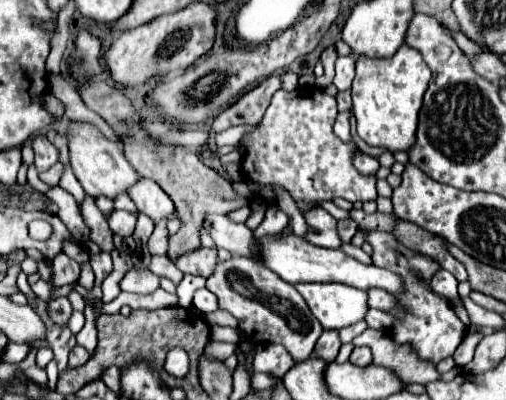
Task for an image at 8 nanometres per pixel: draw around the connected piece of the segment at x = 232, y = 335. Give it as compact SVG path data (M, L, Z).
M211 326L211 334L213 334L213 340L219 340L219 342L238 343L241 340L241 332L237 328L223 328L223 326Z

